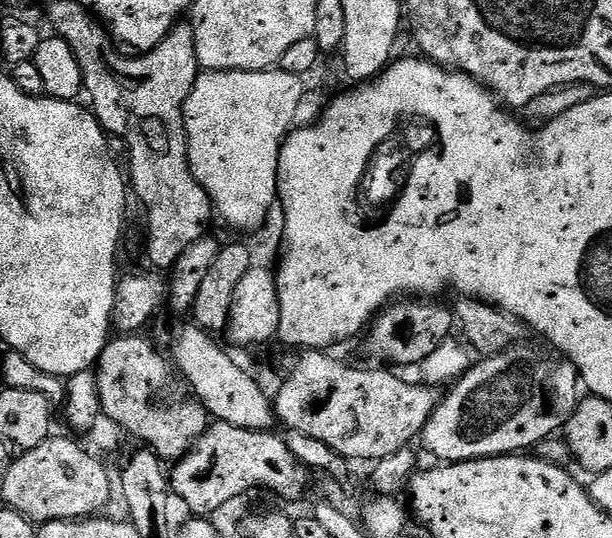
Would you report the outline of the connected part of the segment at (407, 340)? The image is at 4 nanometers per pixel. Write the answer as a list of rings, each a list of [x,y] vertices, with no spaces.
[[[404,297],[399,301],[389,302],[372,320],[366,331],[368,340],[364,343],[364,351],[376,362],[373,364],[415,368],[426,361],[426,357],[430,357],[430,353],[434,353],[434,349],[438,349],[442,341],[449,339],[453,331],[453,312],[449,308],[447,311],[440,301],[429,301],[424,297]]]

